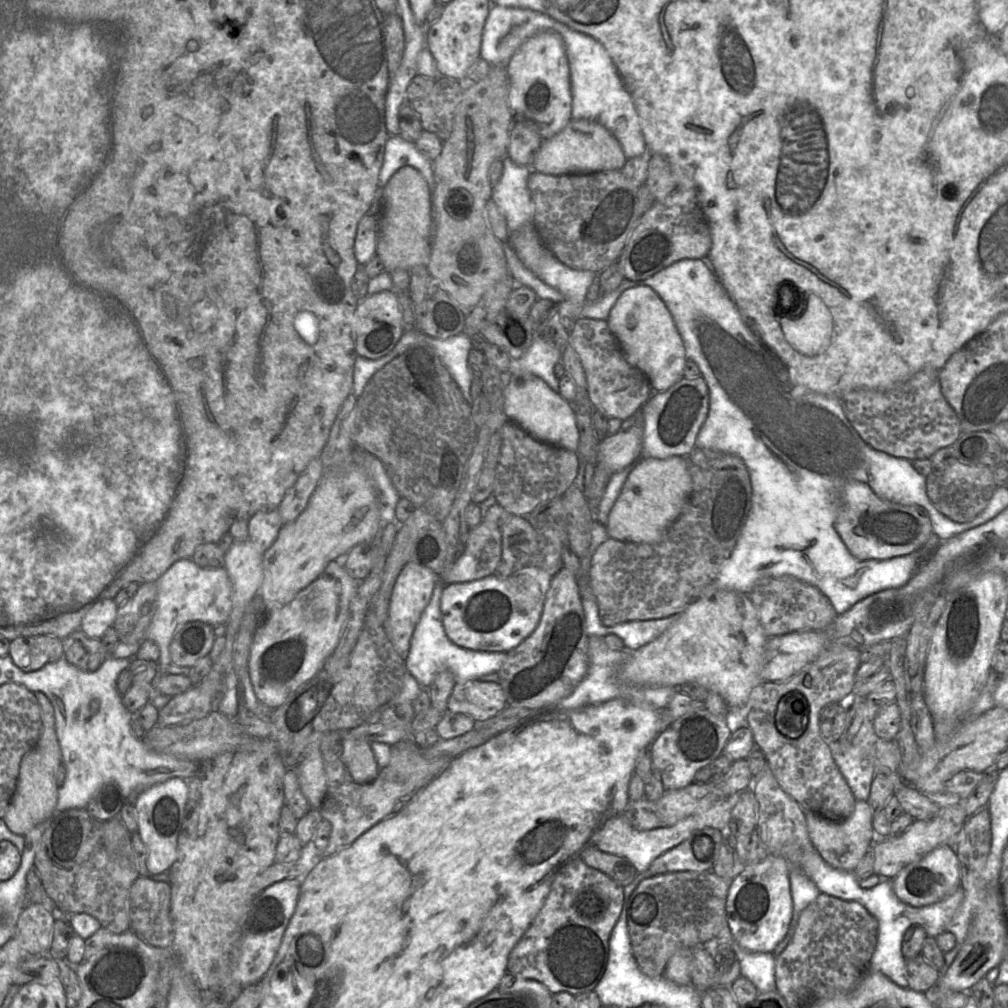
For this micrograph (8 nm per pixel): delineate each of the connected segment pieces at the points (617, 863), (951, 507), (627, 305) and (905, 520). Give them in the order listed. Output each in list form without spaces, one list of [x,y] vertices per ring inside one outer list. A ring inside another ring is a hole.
[[[588,845],[581,852],[581,859],[586,865],[597,869],[621,885],[626,885],[637,874],[634,866],[624,857],[601,851],[595,845]]]
[[[958,460],[944,469],[933,470],[926,477],[926,492],[931,503],[941,514],[958,523],[969,522],[981,513],[996,488],[992,468],[968,465]]]
[[[648,286],[625,290],[611,308],[607,323],[626,361],[641,371],[654,392],[663,392],[683,377],[685,348],[671,313],[659,295]]]
[[[846,481],[838,490],[835,529],[850,554],[859,561],[889,560],[919,550],[933,532],[928,512],[918,505],[903,505],[879,497],[866,483]]]

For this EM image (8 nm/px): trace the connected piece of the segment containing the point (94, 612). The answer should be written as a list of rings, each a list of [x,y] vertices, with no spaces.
[[[114,599],[97,601],[84,616],[80,630],[90,638],[102,639],[107,629],[114,625],[118,608]]]

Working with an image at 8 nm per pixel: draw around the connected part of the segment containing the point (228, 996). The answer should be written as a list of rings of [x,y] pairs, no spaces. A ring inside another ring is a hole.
[[[284,879],[265,888],[255,897],[239,938],[230,951],[230,985],[224,988],[225,999],[233,1002],[249,985],[260,981],[270,968],[280,947],[286,927],[300,896],[301,880]]]

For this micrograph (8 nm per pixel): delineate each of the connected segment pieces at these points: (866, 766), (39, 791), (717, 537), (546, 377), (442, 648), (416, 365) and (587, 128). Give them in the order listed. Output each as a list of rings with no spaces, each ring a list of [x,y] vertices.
[[[865,720],[852,741],[828,742],[832,757],[856,800],[867,801],[870,796],[878,739],[872,722]]]
[[[35,692],[35,696],[41,712],[42,732],[37,744],[22,758],[16,789],[3,818],[9,830],[21,836],[25,836],[53,813],[59,791],[57,774],[62,764],[54,708],[45,693]]]
[[[694,447],[685,457],[692,489],[680,517],[659,543],[632,543],[609,537],[594,552],[589,572],[590,589],[605,626],[635,620],[661,619],[682,612],[709,584],[729,559],[751,506],[751,482],[743,460],[730,453]]]
[[[533,337],[533,341],[527,352],[518,359],[512,359],[512,368],[508,372],[532,373],[546,382],[555,392],[560,393],[559,379],[554,375],[554,366],[561,362],[560,349],[546,342],[540,337]]]
[[[440,579],[434,587],[431,599],[424,609],[410,642],[410,649],[405,659],[406,669],[418,682],[420,687],[429,688],[435,676],[444,671],[452,672],[455,682],[478,680],[482,675],[495,673],[501,668],[506,653],[473,651],[454,644],[446,635],[441,614],[441,595],[445,585]]]
[[[416,343],[385,364],[366,383],[349,414],[349,433],[357,449],[370,452],[383,463],[400,497],[407,498],[415,509],[424,510],[443,522],[477,441],[479,429],[471,410],[471,405],[434,350],[425,343]]]
[[[571,119],[554,136],[543,139],[532,169],[544,174],[592,173],[620,170],[626,157],[617,138],[602,124],[590,119]]]

